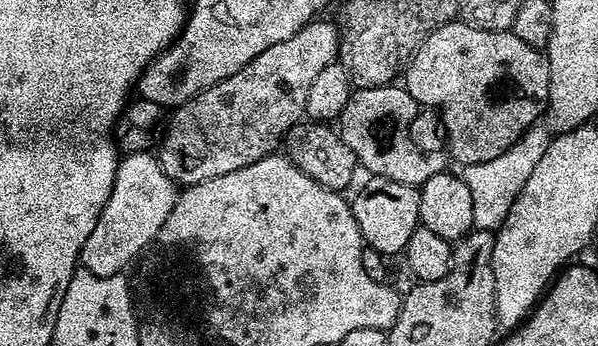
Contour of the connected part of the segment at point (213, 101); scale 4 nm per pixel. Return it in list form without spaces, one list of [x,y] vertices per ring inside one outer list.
[[[335,21],[308,22],[290,36],[290,40],[282,40],[282,44],[274,44],[274,48],[266,48],[246,68],[234,72],[226,80],[206,88],[198,96],[184,102],[171,111],[172,123],[164,134],[164,143],[158,146],[158,157],[166,176],[181,187],[193,186],[199,182],[210,180],[214,176],[226,176],[226,172],[238,172],[238,168],[246,168],[246,164],[254,164],[254,160],[262,160],[273,153],[276,146],[285,141],[292,127],[305,117],[306,92],[310,92],[310,84],[314,84],[314,76],[322,72],[332,62],[337,61],[340,52],[340,32]]]

